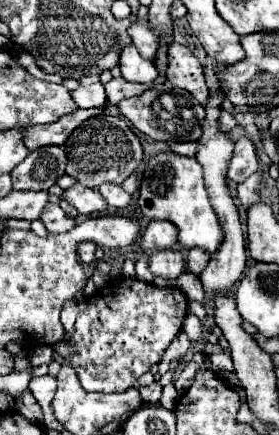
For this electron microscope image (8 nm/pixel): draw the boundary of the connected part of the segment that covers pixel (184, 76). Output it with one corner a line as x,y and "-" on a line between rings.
173,42
169,46
169,70
167,82
175,88
191,92
201,104
207,102
209,90
203,76
203,66
199,58
183,44

